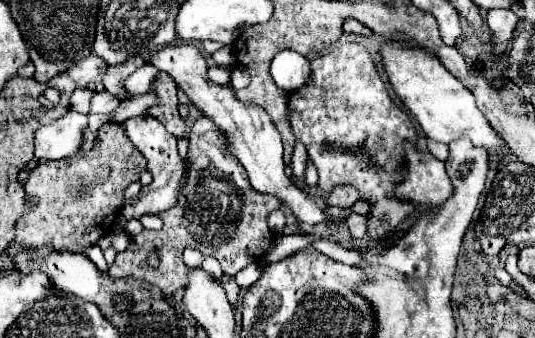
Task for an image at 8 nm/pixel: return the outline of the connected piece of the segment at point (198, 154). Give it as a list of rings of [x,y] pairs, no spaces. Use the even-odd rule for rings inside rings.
[[[203,115],[191,127],[187,161],[189,171],[177,205],[159,213],[163,227],[159,231],[143,229],[139,235],[131,237],[129,247],[117,253],[115,263],[109,267],[107,273],[111,277],[135,275],[157,285],[165,297],[171,297],[181,289],[181,253],[185,247],[195,247],[203,255],[215,257],[227,275],[235,275],[239,269],[261,261],[271,247],[275,233],[269,231],[265,219],[269,211],[281,207],[279,201],[273,197],[273,203],[259,203],[259,193],[251,189],[243,165],[229,153],[225,135]],[[151,247],[157,247],[161,253],[161,265],[157,269],[145,263],[145,255]]]

